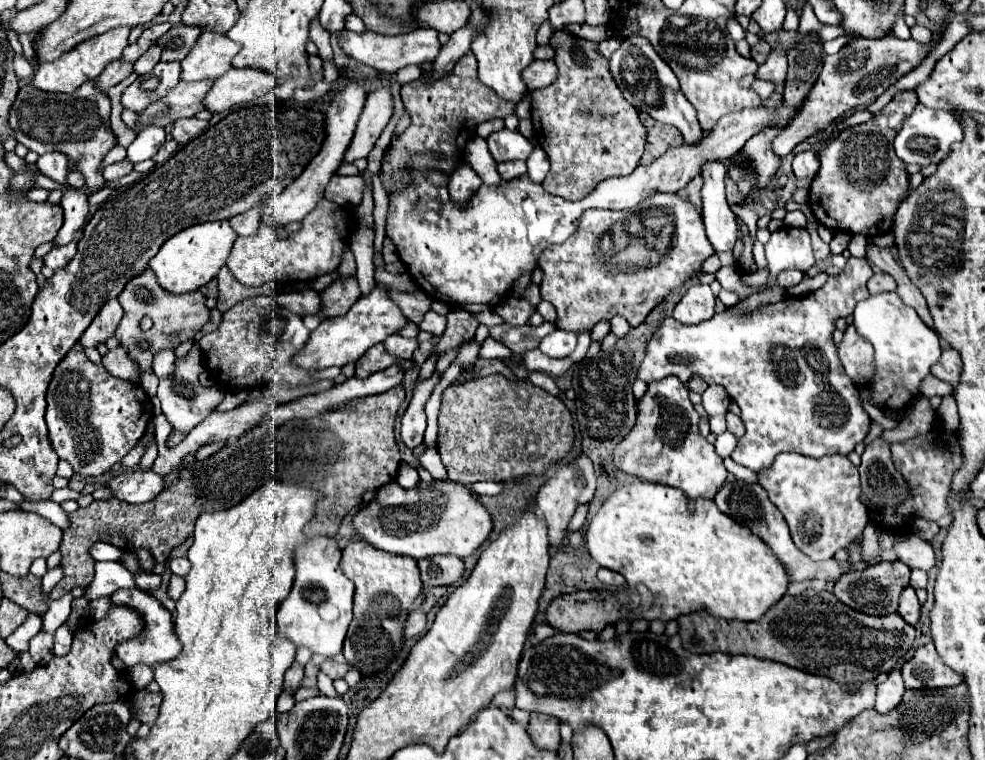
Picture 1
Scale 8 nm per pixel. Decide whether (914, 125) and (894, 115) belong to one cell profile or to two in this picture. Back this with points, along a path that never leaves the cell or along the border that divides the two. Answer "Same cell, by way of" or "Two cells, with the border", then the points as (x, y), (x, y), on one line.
Two cells, with the border (907, 164), (896, 155), (893, 142), (904, 121), (910, 117), (916, 105), (919, 104)

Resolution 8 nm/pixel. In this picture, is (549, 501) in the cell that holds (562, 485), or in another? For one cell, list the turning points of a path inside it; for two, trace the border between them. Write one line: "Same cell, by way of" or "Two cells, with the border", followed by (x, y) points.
Same cell, by way of (556, 492)

